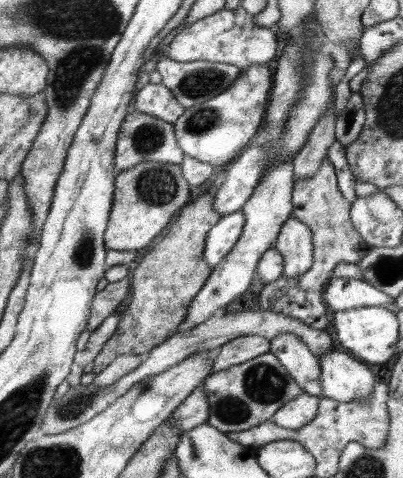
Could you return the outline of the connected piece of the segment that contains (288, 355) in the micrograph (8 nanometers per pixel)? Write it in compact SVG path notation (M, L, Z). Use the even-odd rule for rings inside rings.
M284 332L271 338L269 353L279 359L305 393L311 396L322 396L319 358L309 350L298 334Z

